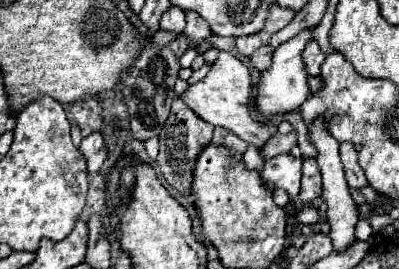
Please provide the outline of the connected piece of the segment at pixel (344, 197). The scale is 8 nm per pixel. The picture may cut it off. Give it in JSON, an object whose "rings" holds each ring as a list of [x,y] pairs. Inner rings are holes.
{"rings":[[[315,120],[315,124],[309,128],[309,138],[311,142],[315,144],[315,148],[319,150],[319,156],[315,158],[319,168],[321,168],[321,176],[323,176],[323,198],[325,198],[325,216],[327,216],[327,222],[331,224],[331,240],[333,240],[333,248],[335,250],[343,250],[343,248],[349,248],[353,242],[355,242],[355,224],[359,220],[359,212],[357,212],[357,206],[349,194],[349,186],[345,182],[345,176],[343,176],[343,164],[339,160],[339,142],[335,142],[327,130],[327,124],[323,120]]]}

